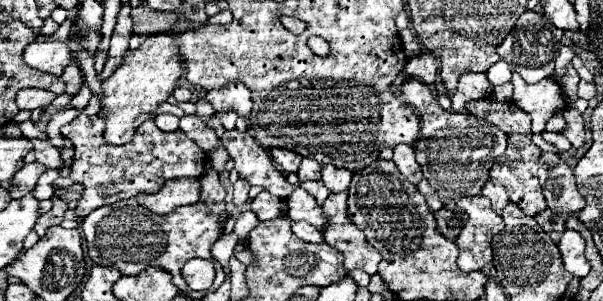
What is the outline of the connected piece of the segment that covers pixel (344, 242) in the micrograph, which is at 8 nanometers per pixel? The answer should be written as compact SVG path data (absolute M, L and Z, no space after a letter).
M347 192L329 194L323 202L323 216L327 220L323 238L345 256L345 268L363 270L369 276L377 274L381 254L367 242L363 232L347 220Z

